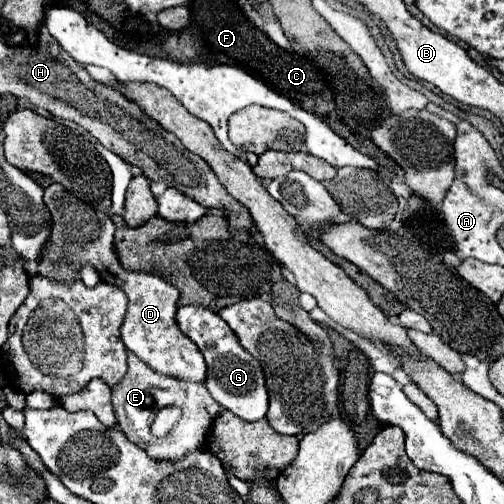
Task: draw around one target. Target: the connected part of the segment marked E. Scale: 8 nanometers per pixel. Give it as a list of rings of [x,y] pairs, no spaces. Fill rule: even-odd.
[[[129,352],[129,358],[127,358],[127,366],[129,368],[127,368],[125,378],[111,388],[117,424],[125,432],[125,436],[131,442],[135,442],[139,448],[149,452],[149,456],[155,458],[155,460],[167,460],[167,462],[181,460],[189,452],[199,450],[205,442],[205,436],[207,436],[215,416],[219,414],[219,408],[221,408],[209,396],[205,384],[193,384],[193,382],[183,382],[183,380],[177,380],[177,378],[161,376],[159,372],[153,372],[147,364],[137,360],[137,356],[133,356],[131,352]],[[165,406],[179,406],[181,412],[183,412],[181,420],[169,432],[169,436],[153,438],[151,424],[153,424],[159,408],[165,408]]]

